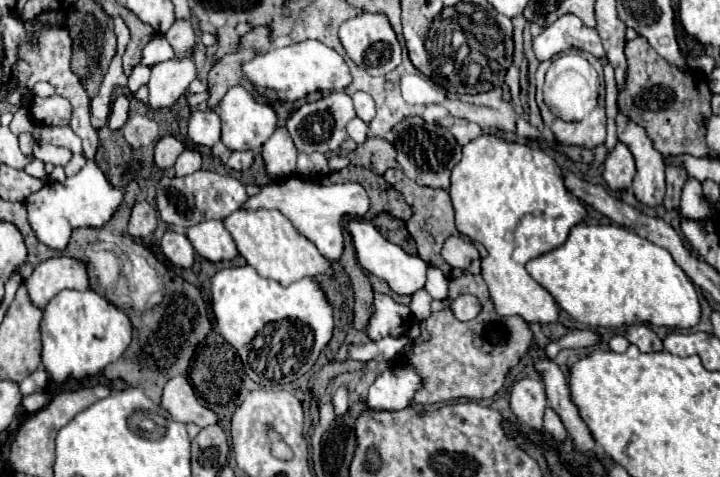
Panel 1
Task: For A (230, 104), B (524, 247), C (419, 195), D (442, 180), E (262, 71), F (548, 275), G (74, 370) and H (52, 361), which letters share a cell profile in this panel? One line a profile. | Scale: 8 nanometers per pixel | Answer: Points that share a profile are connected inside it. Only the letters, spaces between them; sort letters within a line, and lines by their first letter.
A
B
C
D
E
F
G H

